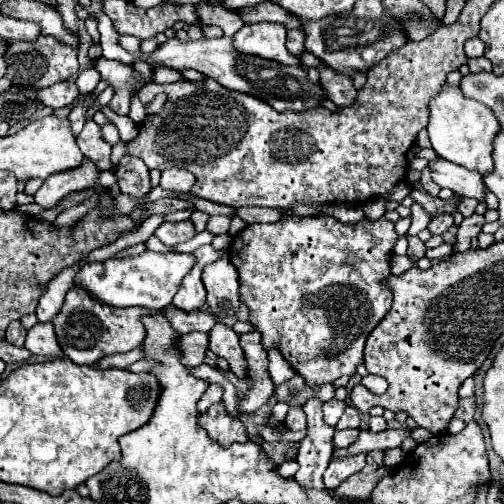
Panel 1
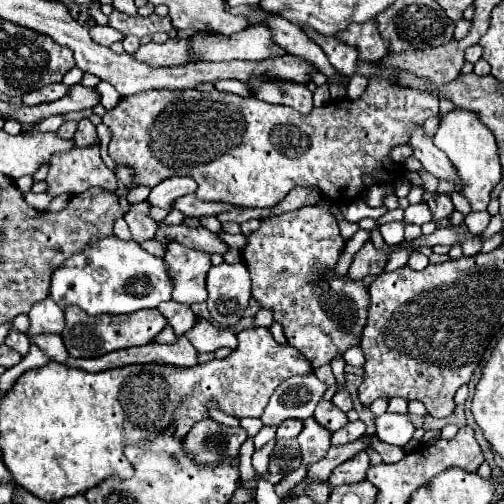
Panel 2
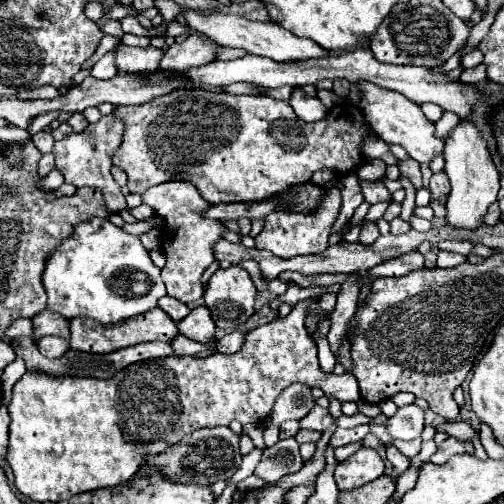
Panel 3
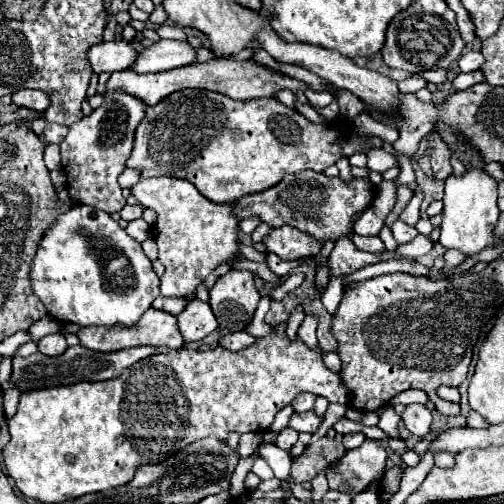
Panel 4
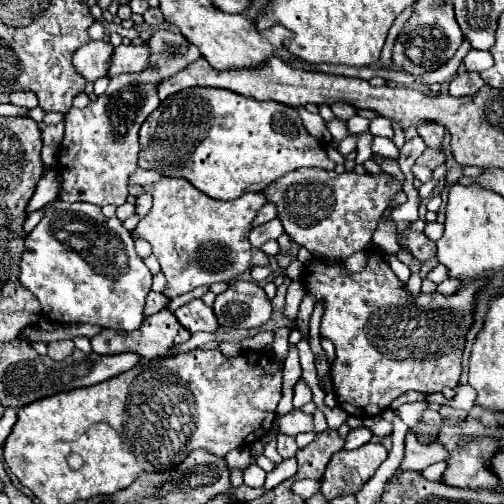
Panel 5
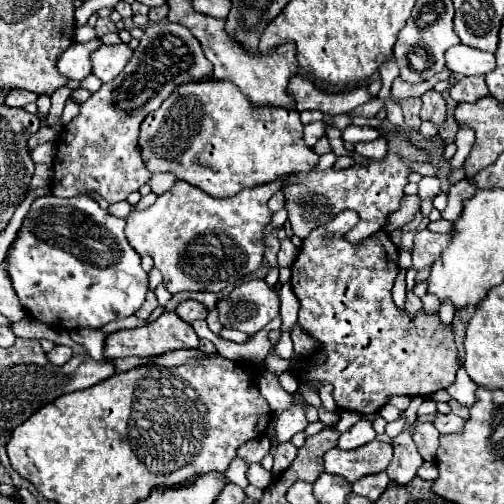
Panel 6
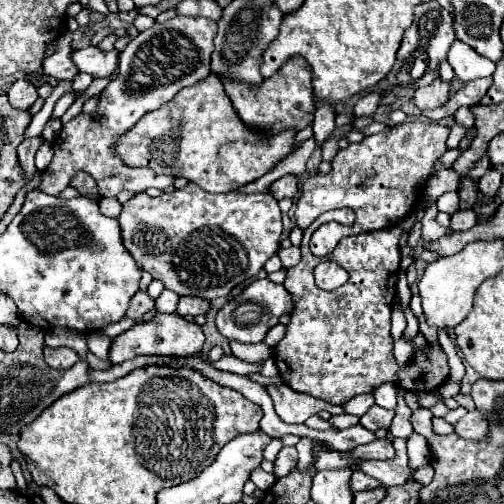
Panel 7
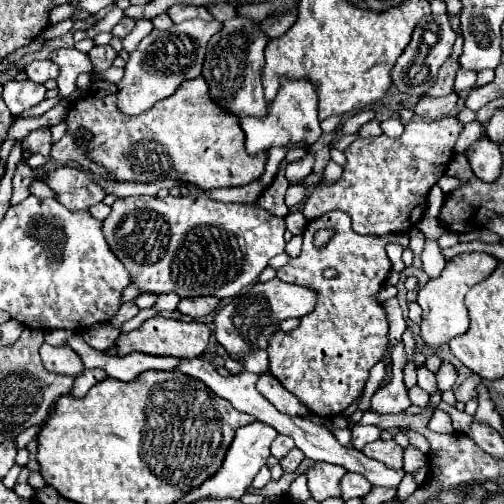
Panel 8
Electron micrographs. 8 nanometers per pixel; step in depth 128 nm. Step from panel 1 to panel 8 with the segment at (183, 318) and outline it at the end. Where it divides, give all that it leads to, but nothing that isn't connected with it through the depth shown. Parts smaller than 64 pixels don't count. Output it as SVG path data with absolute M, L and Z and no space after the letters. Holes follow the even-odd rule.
M126 302L126 304L122 304L122 306L120 306L120 310L116 312L116 316L112 316L112 318L110 318L110 324L112 324L112 326L116 326L116 328L120 328L120 326L122 326L126 320L134 318L136 314L138 314L136 304Z

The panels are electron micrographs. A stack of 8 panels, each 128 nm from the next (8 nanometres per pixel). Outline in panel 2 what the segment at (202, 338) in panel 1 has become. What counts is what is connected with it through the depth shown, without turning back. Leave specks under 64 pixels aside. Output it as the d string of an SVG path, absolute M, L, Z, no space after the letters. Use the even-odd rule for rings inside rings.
M180 336L176 344L144 344L136 348L124 348L114 350L98 358L68 358L66 366L78 368L84 372L104 372L128 364L148 364L148 362L168 362L174 366L194 366L198 352L192 348L192 344L186 340L186 336Z

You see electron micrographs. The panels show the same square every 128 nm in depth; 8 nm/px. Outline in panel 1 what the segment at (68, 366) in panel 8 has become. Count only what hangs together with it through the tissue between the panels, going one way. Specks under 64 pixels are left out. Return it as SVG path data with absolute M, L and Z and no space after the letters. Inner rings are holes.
M38 322L34 328L30 328L24 346L32 354L42 354L42 356L48 356L48 358L60 358L60 356L64 356L62 348L60 348L60 344L56 340L54 326L50 322L46 322L46 324Z

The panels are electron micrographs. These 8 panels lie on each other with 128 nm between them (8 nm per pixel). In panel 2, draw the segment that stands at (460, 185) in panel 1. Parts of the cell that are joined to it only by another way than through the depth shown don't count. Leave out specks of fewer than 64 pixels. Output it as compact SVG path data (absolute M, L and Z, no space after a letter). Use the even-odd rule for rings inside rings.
M418 124L416 128L412 128L410 132L410 142L408 146L412 148L414 156L422 162L422 166L434 174L436 178L444 178L456 184L456 190L460 190L460 180L456 180L456 172L452 172L452 164L450 160L444 156L444 152L440 148L434 146L432 136L424 134L422 124Z

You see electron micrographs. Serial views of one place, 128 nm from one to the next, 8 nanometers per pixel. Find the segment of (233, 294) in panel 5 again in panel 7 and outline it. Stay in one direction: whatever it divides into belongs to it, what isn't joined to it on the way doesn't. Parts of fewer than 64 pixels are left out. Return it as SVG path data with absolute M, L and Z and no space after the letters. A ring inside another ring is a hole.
M268 278L254 280L240 296L226 302L216 314L218 332L230 342L262 342L272 326L280 322L280 316L290 314L294 310L294 300L290 292L282 284L274 284Z

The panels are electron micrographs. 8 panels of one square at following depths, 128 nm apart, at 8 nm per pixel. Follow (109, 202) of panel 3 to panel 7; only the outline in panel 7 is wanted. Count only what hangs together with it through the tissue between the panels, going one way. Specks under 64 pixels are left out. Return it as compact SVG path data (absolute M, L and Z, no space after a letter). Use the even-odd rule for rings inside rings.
M176 16L164 24L140 32L126 50L120 54L120 74L110 82L94 114L78 114L60 130L60 144L54 144L54 158L42 172L38 190L58 196L70 182L72 174L84 170L98 182L100 194L106 198L116 196L122 190L144 192L154 186L166 190L174 184L174 176L158 176L148 168L128 168L114 154L114 142L120 134L128 132L146 112L152 112L172 100L178 90L204 80L210 74L210 40L216 36L216 22L208 18L182 18ZM94 116L100 116L96 122Z

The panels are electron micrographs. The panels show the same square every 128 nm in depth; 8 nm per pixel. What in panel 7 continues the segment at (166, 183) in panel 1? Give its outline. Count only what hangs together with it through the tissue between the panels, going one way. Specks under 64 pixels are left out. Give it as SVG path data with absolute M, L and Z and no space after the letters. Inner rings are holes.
M192 182L184 190L174 190L172 194L164 192L158 198L150 198L144 192L136 194L134 198L130 198L128 202L122 204L122 212L120 212L120 216L116 220L120 224L122 244L130 252L130 256L136 260L140 270L150 272L154 280L160 280L168 290L174 290L178 296L198 296L198 298L206 298L206 300L228 296L238 284L254 278L264 268L264 264L278 252L278 248L280 248L280 236L282 236L282 214L280 214L278 202L272 198L272 194L268 194L268 192L264 192L264 194L238 194L238 192L210 194L210 192L204 192L202 188L198 188L198 184L192 184Z

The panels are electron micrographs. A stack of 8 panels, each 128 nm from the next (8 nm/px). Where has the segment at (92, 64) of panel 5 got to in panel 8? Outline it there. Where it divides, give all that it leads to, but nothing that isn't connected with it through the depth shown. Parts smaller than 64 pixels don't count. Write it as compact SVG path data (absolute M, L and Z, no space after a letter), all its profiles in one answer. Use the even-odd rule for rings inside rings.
M34 60L34 62L30 62L30 64L24 68L24 72L26 72L28 80L32 80L32 82L36 82L36 84L44 84L46 80L58 76L56 64L52 64L50 60L42 60L42 62Z

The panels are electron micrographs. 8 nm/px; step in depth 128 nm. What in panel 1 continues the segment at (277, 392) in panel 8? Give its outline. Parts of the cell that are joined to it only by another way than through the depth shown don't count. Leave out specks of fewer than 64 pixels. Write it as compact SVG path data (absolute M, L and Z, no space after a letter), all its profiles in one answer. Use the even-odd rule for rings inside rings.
M336 398L324 402L324 406L322 406L324 422L326 422L328 426L336 426L338 420L340 420L340 416L342 416L342 412L344 412L344 408L346 408L346 404L344 404L344 402L338 402Z

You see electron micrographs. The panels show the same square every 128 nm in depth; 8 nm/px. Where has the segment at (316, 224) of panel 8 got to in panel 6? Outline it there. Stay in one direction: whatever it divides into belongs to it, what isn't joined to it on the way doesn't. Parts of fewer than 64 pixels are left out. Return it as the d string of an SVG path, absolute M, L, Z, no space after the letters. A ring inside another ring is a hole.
M352 210L338 212L328 224L314 228L304 240L296 262L292 264L292 292L300 302L298 324L300 328L320 342L320 350L314 352L312 358L298 360L298 366L290 370L296 380L312 384L314 390L320 390L324 382L332 384L332 396L342 410L354 410L360 414L378 412L388 396L430 396L438 390L448 388L460 364L456 364L456 344L450 326L442 326L438 314L426 316L420 312L414 320L406 316L406 312L398 310L392 302L392 284L398 274L398 246L390 240L386 230L380 230L366 240L352 244L342 232L348 232L359 220L358 214ZM326 234L332 238L324 240ZM316 354L324 354L324 364L316 364Z

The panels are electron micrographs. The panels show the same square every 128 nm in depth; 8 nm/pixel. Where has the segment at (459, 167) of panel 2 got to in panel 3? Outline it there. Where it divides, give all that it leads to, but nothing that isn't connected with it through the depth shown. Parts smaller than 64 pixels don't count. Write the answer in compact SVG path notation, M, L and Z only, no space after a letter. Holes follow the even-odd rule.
M460 122L444 146L446 174L450 178L450 194L446 200L446 224L458 230L476 230L484 226L484 216L488 206L496 200L500 190L500 174L486 150L486 142L470 122Z

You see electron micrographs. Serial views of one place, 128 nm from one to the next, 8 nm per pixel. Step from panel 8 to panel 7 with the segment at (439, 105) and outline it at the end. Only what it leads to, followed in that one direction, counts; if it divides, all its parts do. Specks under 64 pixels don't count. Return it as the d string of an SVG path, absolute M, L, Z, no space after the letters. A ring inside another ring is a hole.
M488 76L488 78L474 80L474 82L468 82L468 84L464 84L464 86L448 100L448 104L444 104L444 106L440 106L440 108L434 108L434 110L424 110L424 116L430 118L432 122L438 122L438 120L442 120L442 118L446 118L446 116L456 114L456 110L458 110L460 106L478 104L478 100L486 94L486 90L490 88L490 84L492 84L492 78L490 78L490 76Z

